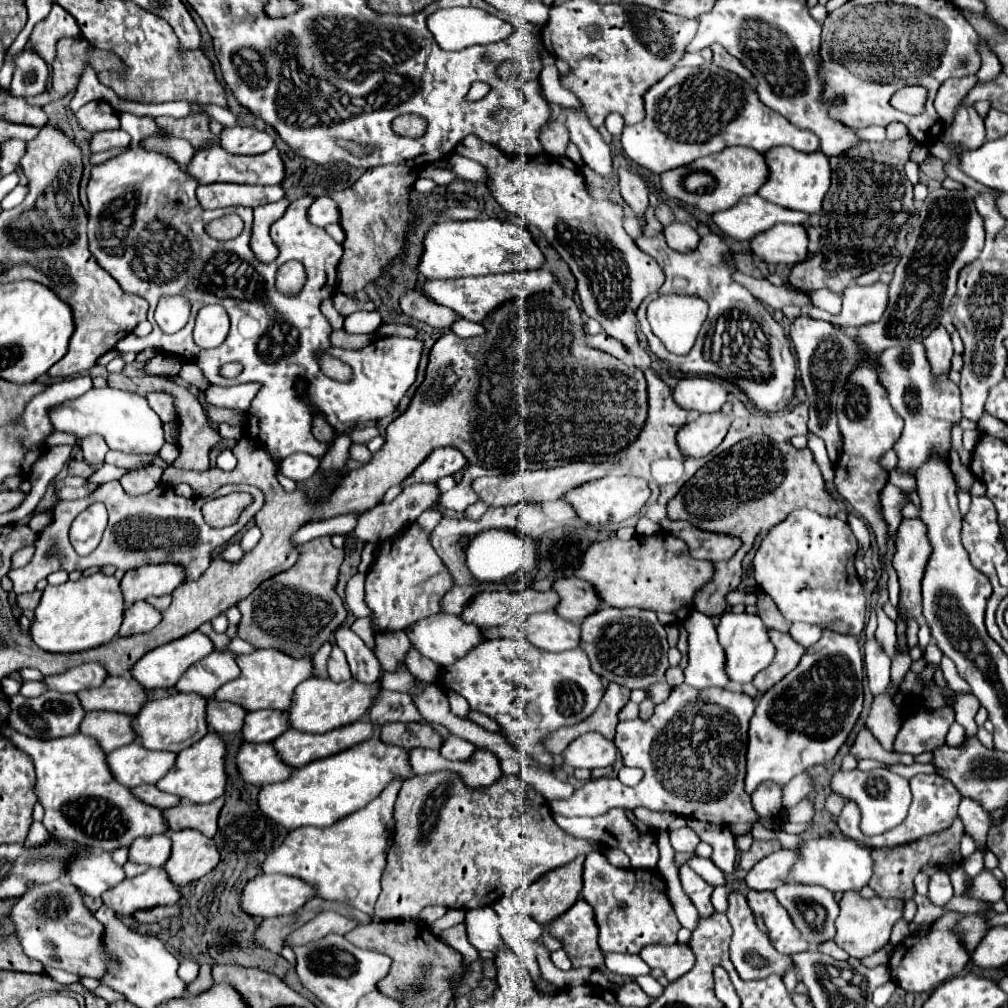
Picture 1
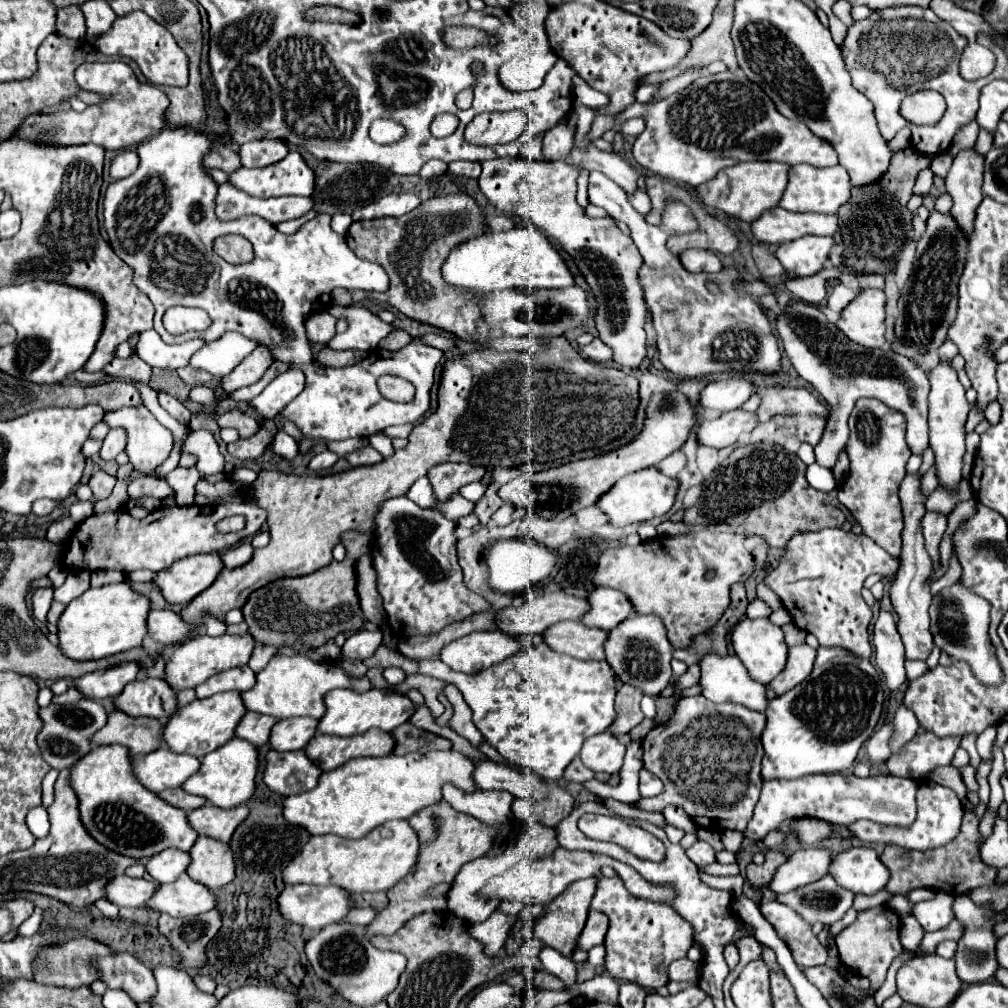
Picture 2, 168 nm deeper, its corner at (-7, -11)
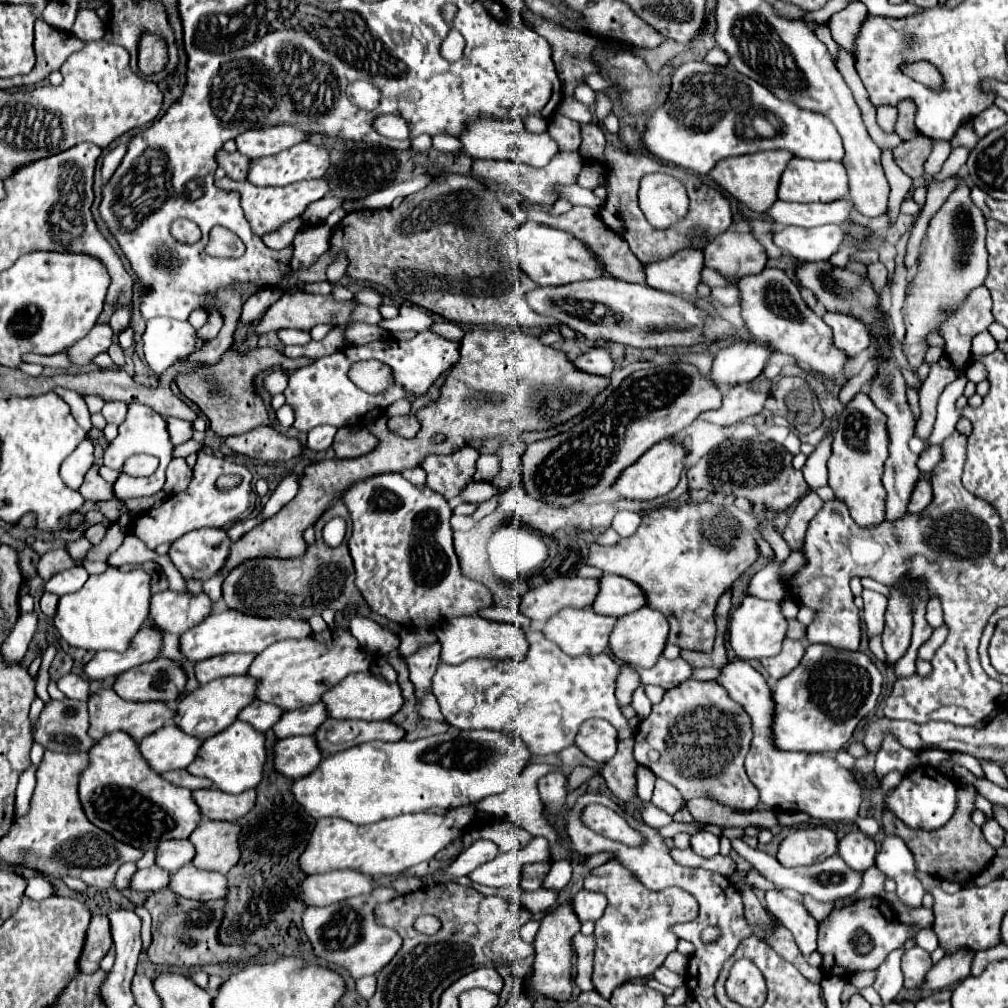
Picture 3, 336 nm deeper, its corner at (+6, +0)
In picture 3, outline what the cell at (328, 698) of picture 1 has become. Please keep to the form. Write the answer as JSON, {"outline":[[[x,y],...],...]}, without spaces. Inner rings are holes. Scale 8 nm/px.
{"outline":[[[351,673],[339,685],[331,687],[323,693],[321,701],[327,707],[327,715],[331,719],[363,719],[363,721],[387,721],[391,715],[399,711],[403,705],[401,687],[397,683],[389,683],[373,673]]]}

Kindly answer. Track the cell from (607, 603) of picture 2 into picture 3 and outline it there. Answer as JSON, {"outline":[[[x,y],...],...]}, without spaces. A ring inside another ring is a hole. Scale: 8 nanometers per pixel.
{"outline":[[[603,575],[599,579],[599,593],[591,605],[595,613],[601,615],[627,615],[645,605],[643,591],[625,577],[619,575]]]}

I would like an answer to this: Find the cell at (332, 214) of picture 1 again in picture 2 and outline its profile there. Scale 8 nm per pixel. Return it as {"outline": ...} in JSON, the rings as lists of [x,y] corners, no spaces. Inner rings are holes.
{"outline":[[[336,214],[336,216],[332,218],[332,228],[334,228],[338,234],[346,234],[348,228],[350,228],[350,224],[352,224],[352,218],[350,218],[348,214]]]}

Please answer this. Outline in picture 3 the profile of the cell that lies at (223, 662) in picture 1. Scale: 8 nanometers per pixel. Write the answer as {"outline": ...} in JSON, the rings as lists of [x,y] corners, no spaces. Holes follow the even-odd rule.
{"outline":[[[247,653],[211,657],[211,659],[195,665],[195,677],[197,677],[199,683],[209,683],[217,677],[245,675],[253,659],[255,659],[255,655],[247,655]]]}

